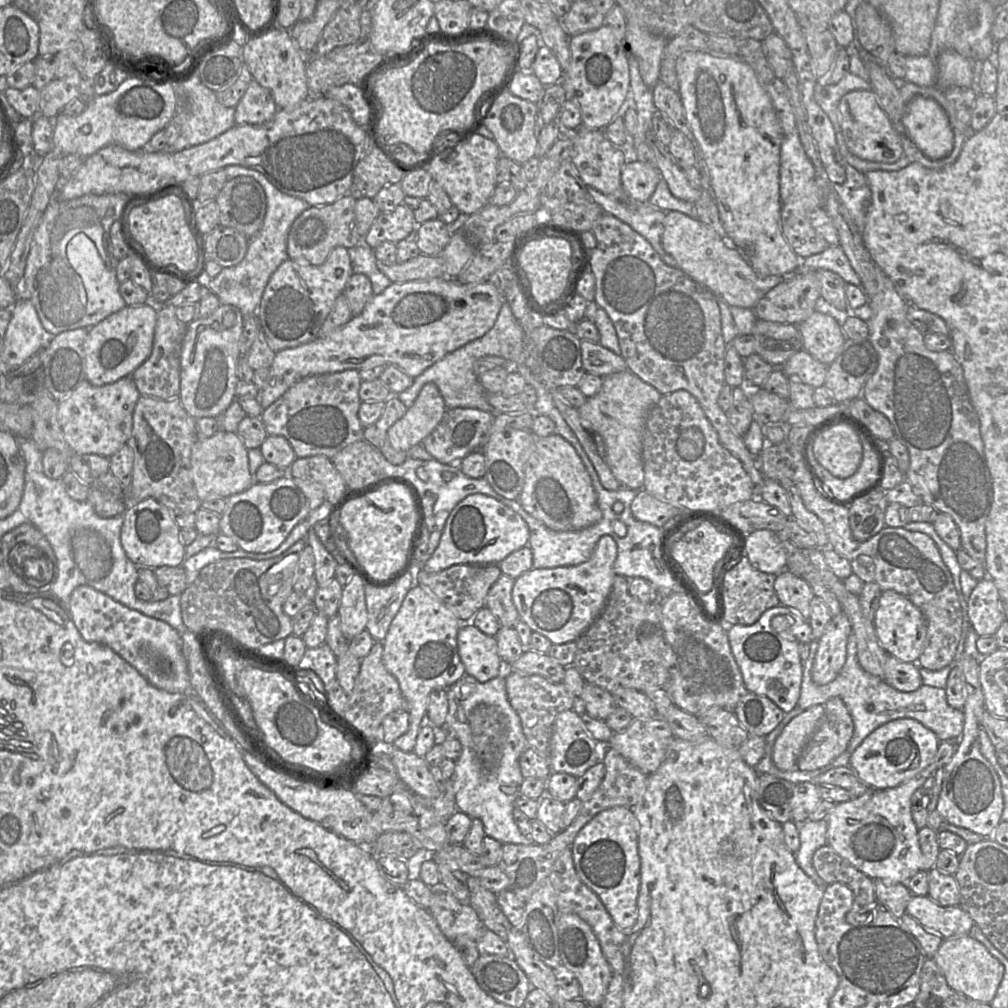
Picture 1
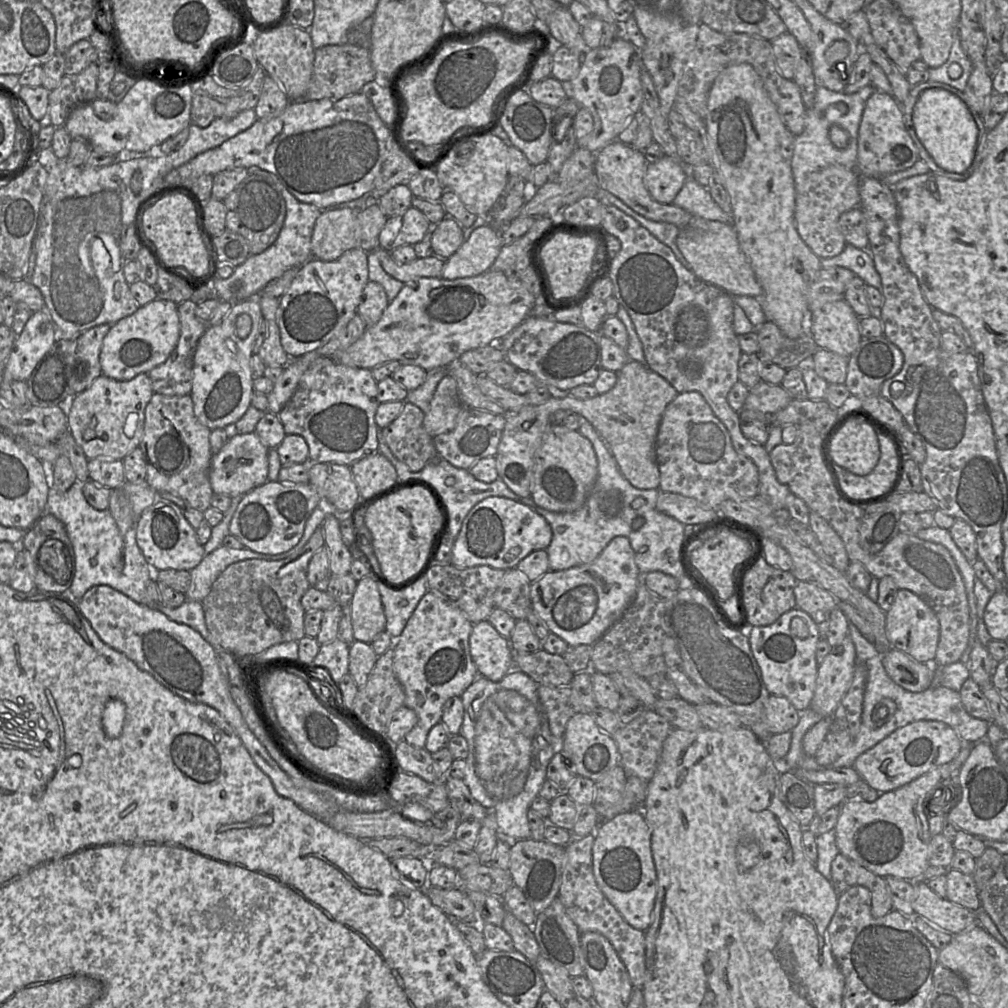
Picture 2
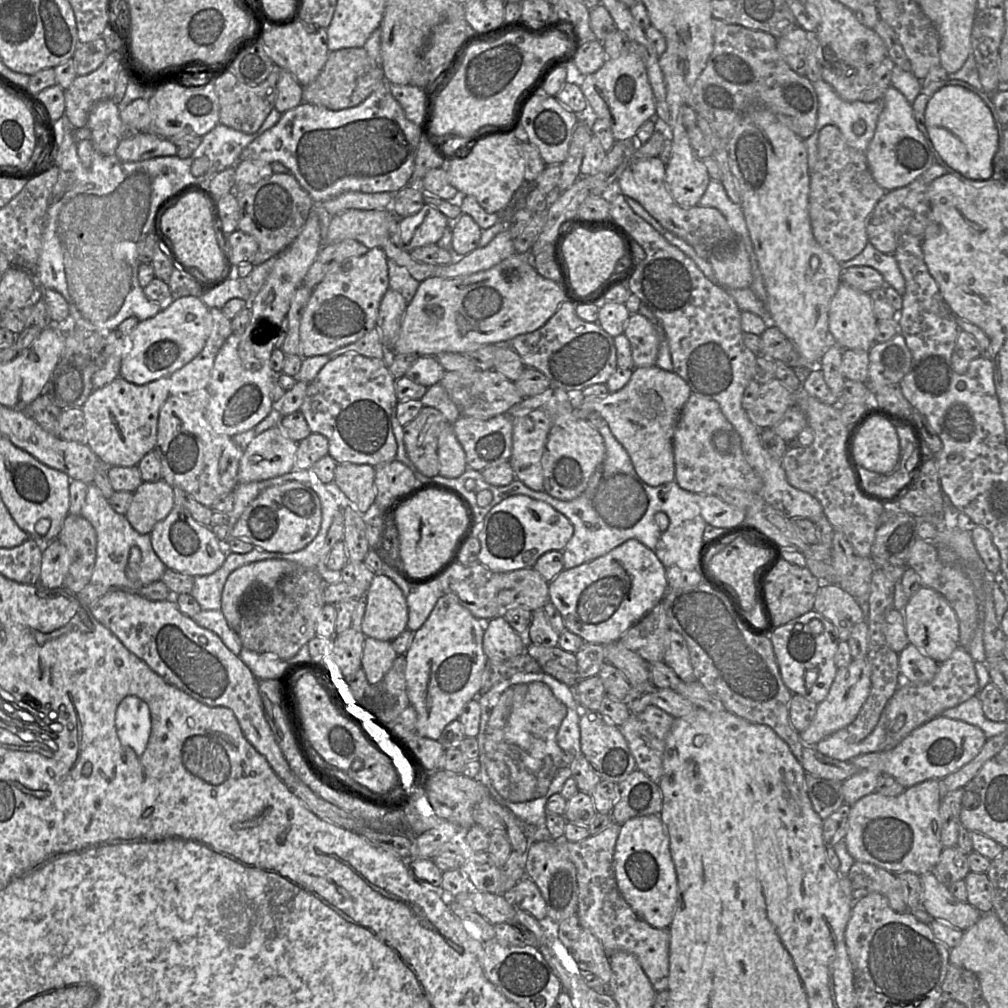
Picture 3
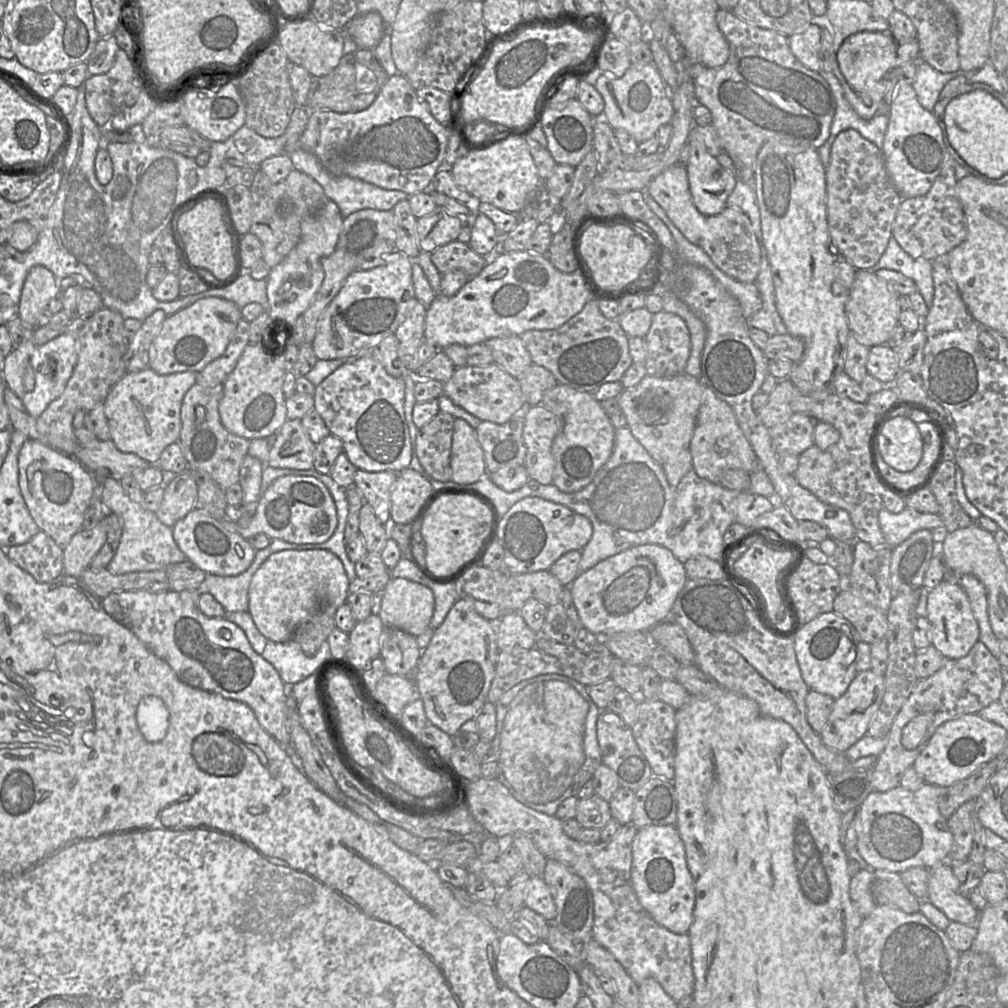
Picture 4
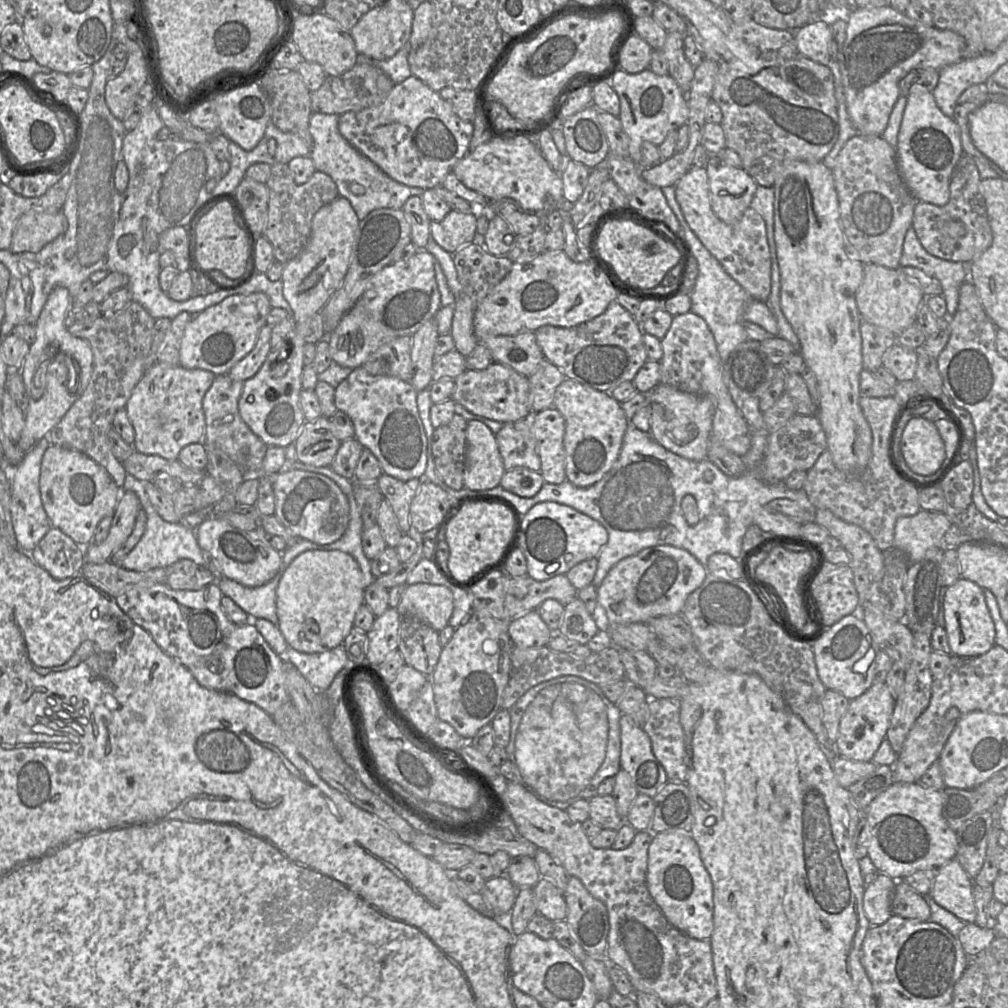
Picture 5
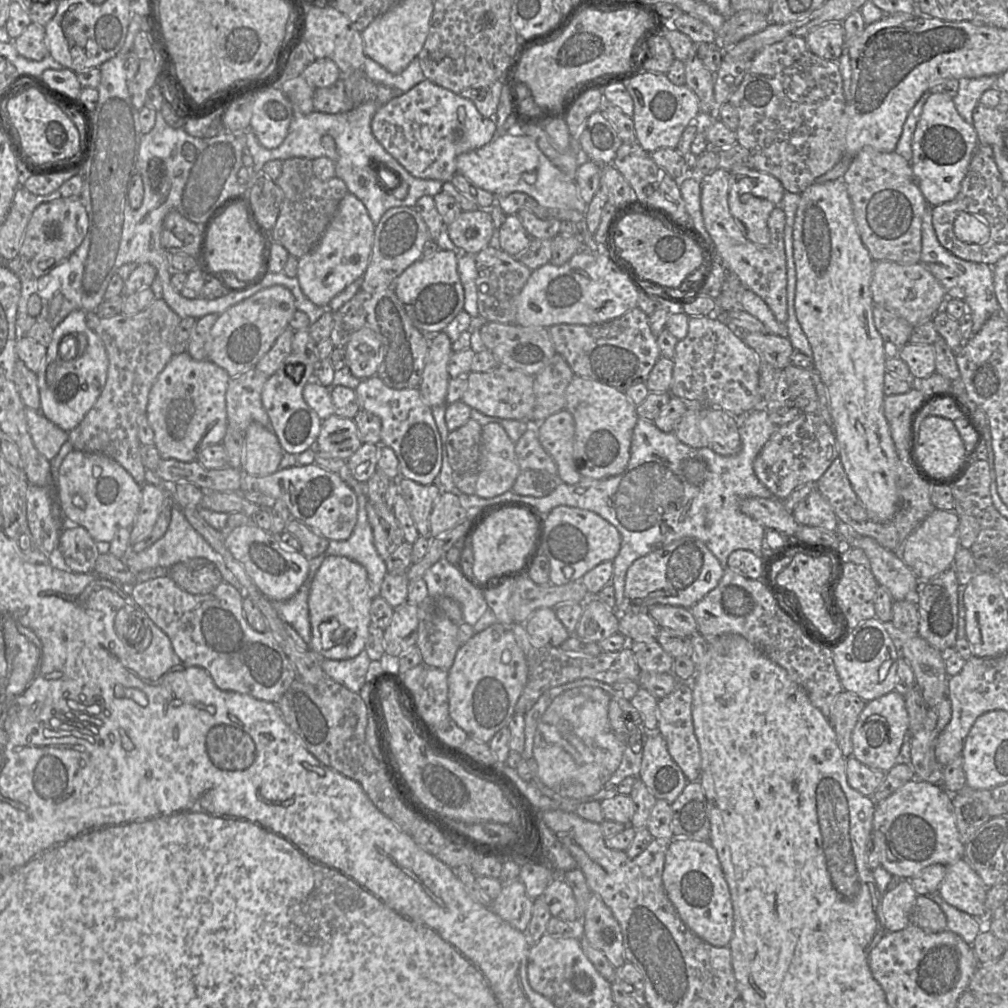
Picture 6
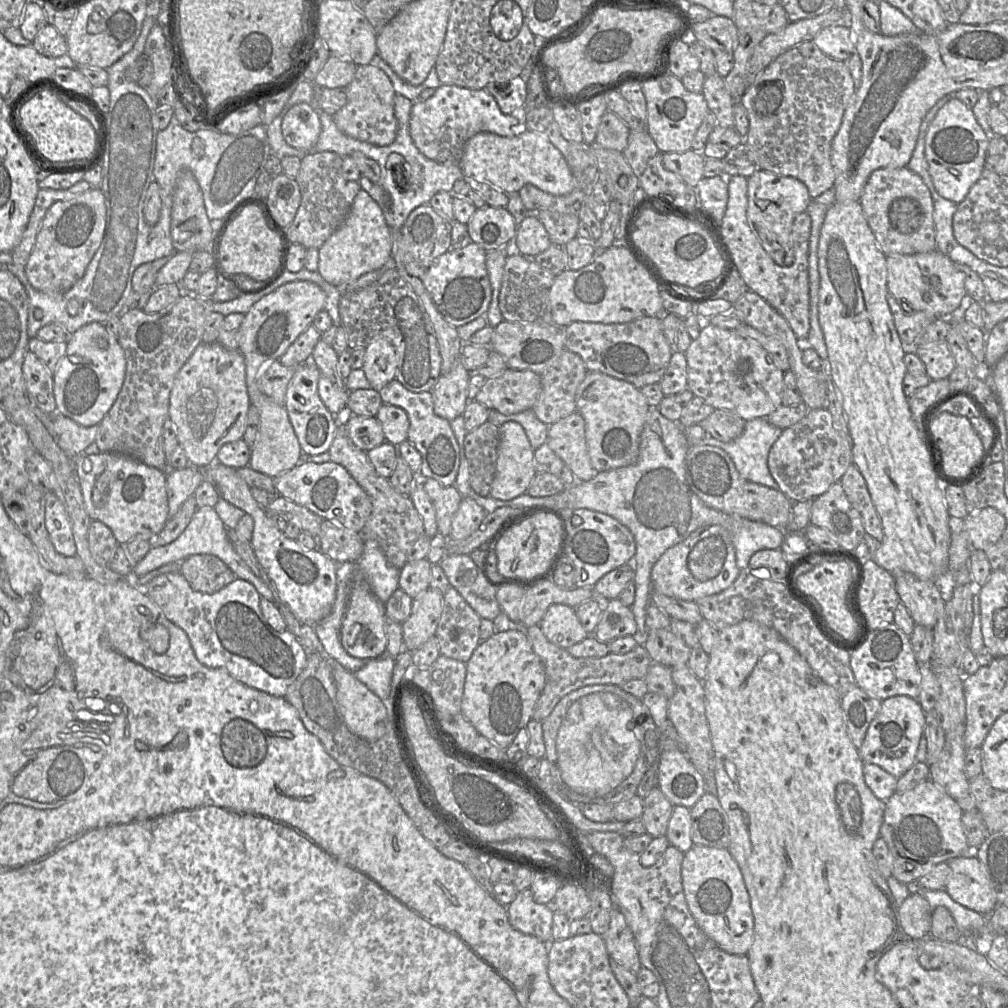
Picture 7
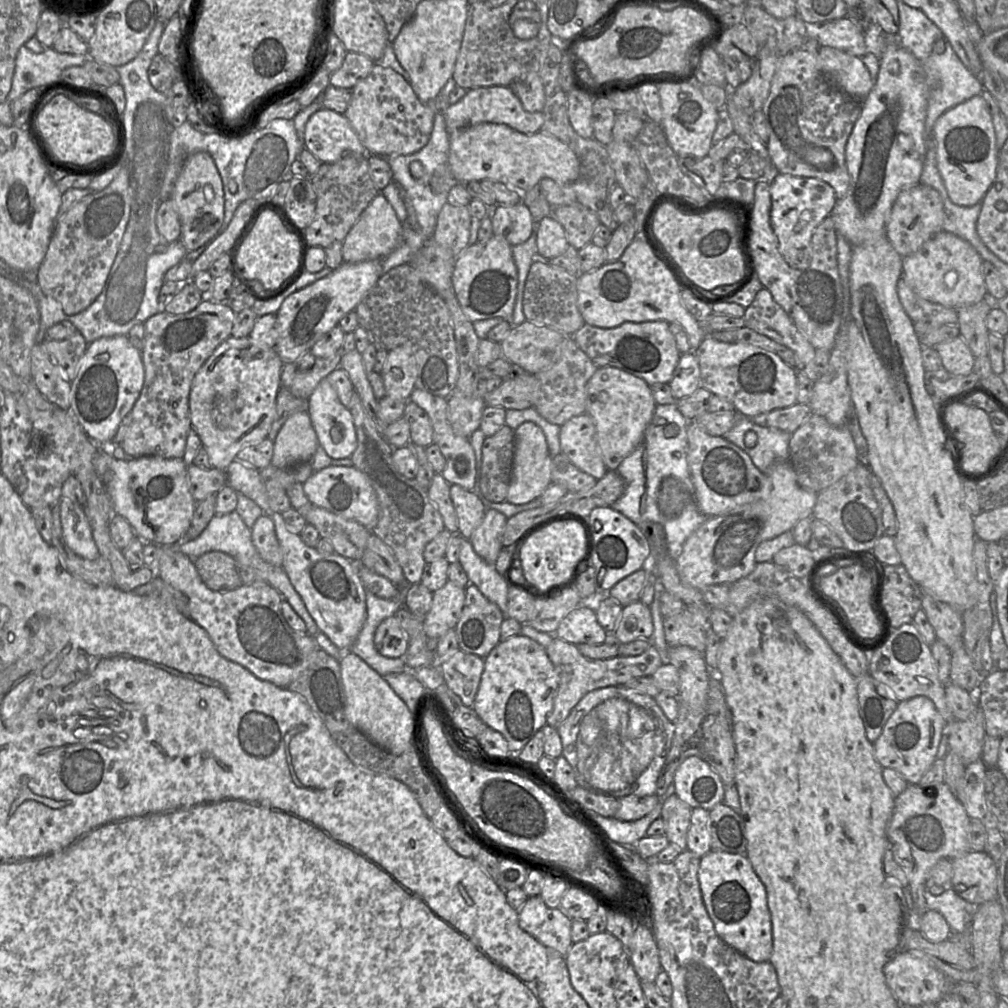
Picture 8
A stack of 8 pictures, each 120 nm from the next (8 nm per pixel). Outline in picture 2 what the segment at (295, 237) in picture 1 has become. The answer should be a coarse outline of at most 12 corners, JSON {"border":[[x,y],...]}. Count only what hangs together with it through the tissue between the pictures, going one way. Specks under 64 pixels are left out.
{"border":[[379,203],[322,210],[311,257],[334,261],[379,247]]}

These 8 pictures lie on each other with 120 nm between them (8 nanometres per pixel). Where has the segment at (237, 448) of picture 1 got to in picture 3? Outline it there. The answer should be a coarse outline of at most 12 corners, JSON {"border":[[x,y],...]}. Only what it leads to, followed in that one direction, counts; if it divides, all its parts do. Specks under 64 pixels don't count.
{"border":[[277,426],[241,457],[239,484],[293,471],[297,445]]}

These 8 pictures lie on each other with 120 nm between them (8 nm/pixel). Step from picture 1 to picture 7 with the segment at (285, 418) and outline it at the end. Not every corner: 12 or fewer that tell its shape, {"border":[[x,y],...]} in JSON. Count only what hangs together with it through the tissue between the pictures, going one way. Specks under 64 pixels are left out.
{"border":[[397,380],[378,393],[410,422],[407,442],[421,455],[420,476],[454,486],[460,447],[431,393]]}

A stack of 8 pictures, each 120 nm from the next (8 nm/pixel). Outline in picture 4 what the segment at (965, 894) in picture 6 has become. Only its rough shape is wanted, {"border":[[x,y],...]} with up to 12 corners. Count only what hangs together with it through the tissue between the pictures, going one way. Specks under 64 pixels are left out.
{"border":[[948,861],[929,870],[927,897],[951,922],[981,911],[960,893]]}

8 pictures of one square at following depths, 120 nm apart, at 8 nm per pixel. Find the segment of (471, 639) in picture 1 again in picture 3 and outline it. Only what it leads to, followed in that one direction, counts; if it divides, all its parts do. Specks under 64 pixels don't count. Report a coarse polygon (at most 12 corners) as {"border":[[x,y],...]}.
{"border":[[503,617],[488,620],[487,660],[525,652],[522,636]]}

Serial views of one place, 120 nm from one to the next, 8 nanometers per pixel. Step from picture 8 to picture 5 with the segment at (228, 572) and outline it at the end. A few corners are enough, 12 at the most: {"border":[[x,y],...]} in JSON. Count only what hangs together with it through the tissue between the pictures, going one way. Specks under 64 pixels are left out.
{"border":[[183,559],[165,569],[173,590],[198,591],[217,573]]}

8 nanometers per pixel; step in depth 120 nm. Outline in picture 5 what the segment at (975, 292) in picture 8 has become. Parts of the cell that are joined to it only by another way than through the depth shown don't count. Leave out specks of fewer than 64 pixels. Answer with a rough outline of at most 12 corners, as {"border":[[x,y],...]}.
{"border":[[864,264],[862,321],[894,334],[916,322],[921,289],[898,268]]}

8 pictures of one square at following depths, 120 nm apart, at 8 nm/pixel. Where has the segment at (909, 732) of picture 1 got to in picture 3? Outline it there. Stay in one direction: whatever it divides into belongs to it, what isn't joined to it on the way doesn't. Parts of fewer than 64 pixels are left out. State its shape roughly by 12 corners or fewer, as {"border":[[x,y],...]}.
{"border":[[939,716],[894,748],[859,755],[860,770],[907,789],[979,754],[977,726]]}

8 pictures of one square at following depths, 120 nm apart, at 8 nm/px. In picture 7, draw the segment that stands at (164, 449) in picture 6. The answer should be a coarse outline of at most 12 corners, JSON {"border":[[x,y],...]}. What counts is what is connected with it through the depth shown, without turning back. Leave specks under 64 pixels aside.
{"border":[[199,345],[176,375],[169,419],[191,465],[242,440],[244,356]]}

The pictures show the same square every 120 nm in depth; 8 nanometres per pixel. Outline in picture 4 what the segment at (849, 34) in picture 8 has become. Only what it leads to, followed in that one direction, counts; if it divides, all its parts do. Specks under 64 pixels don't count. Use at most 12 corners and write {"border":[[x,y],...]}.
{"border":[[815,24],[788,37],[797,60],[818,72],[821,28]]}

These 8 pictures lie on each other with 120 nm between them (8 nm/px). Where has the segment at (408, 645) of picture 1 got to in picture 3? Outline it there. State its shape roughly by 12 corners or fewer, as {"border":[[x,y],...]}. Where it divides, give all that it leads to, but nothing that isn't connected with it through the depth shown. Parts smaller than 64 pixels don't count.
{"border":[[442,595],[404,654],[415,732],[479,696],[487,621]]}

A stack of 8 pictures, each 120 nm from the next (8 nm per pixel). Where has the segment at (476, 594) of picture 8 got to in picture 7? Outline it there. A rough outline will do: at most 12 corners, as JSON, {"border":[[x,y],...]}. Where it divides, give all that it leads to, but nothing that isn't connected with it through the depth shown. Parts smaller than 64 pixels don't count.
{"border":[[453,587],[434,634],[440,656],[466,663],[482,618]]}

